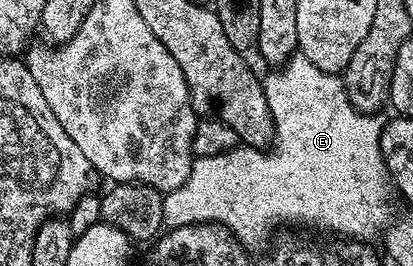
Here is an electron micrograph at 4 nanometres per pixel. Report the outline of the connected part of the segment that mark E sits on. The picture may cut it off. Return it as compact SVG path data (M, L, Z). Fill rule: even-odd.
M297 53L293 55L279 69L269 71L272 72L268 76L265 74L262 82L264 84L264 92L266 93L266 101L270 105L270 113L274 117L274 125L276 126L276 138L271 144L270 149L241 145L235 147L232 151L218 153L214 157L193 158L190 177L186 177L186 181L182 181L182 185L178 189L174 189L164 195L164 204L162 205L164 227L171 229L173 227L194 225L195 223L219 223L221 227L227 227L229 233L243 247L249 249L256 249L255 247L262 246L267 241L268 234L279 223L301 223L304 227L317 227L320 231L333 231L336 237L347 237L352 241L372 241L372 238L376 234L379 236L394 219L394 214L392 215L394 184L392 176L388 173L386 161L382 157L382 145L380 144L385 120L383 118L379 119L381 117L379 114L373 113L367 115L358 109L354 109L354 105L350 105L350 97L344 88L343 78L340 75L331 75L322 69L318 69L318 65L313 65L311 61L306 61L306 57L302 54Z

